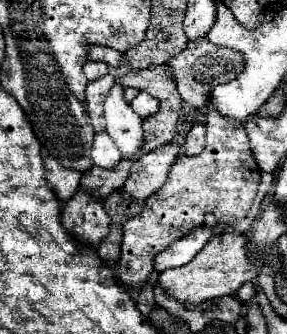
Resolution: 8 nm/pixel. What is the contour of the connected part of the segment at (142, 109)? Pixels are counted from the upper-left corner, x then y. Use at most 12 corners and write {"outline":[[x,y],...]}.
{"outline":[[139,92],[131,108],[145,120],[159,112],[159,100]]}

